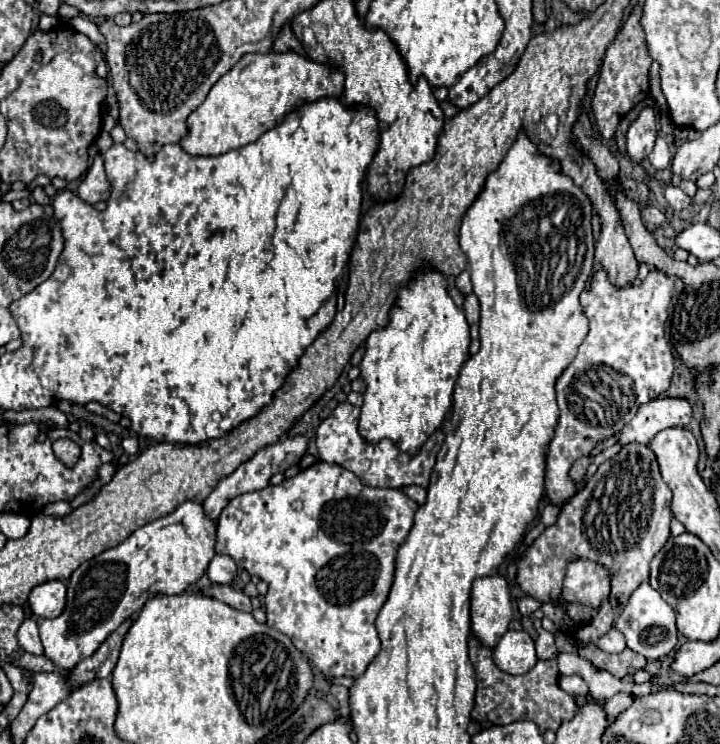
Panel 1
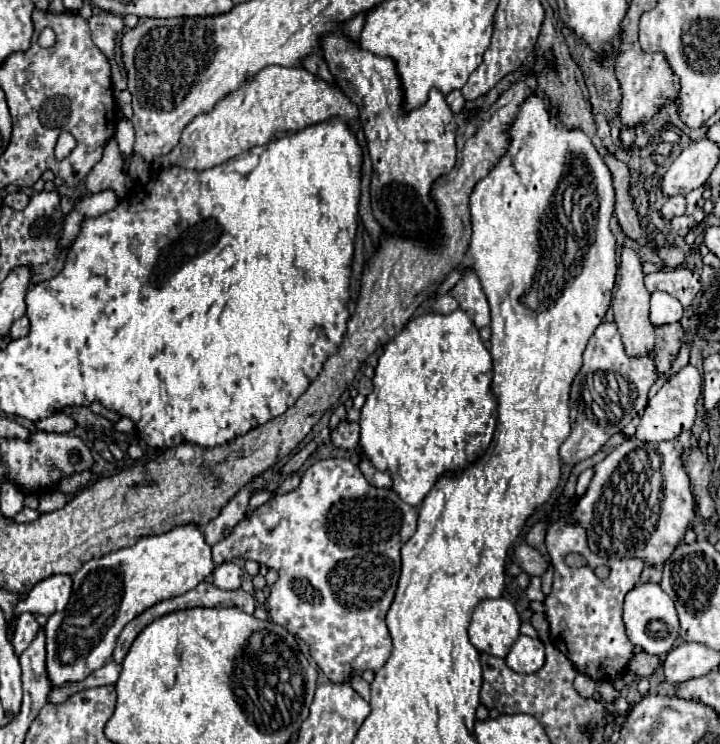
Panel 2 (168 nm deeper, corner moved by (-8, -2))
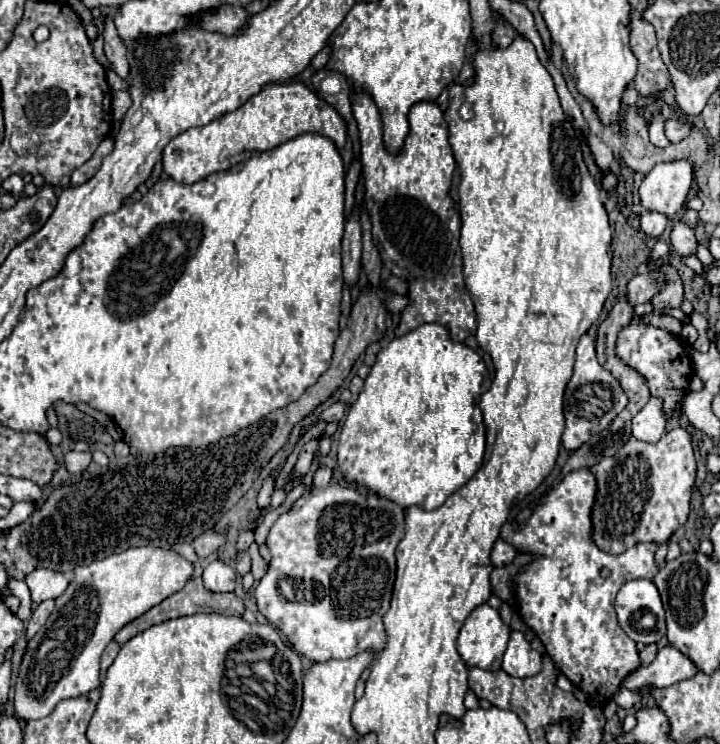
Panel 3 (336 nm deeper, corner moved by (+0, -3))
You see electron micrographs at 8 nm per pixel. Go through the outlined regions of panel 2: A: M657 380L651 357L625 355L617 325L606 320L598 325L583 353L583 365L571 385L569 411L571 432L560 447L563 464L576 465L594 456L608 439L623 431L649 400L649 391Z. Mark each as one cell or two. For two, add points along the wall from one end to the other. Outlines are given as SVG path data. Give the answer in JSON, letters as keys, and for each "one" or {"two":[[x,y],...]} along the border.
{"A":"one"}

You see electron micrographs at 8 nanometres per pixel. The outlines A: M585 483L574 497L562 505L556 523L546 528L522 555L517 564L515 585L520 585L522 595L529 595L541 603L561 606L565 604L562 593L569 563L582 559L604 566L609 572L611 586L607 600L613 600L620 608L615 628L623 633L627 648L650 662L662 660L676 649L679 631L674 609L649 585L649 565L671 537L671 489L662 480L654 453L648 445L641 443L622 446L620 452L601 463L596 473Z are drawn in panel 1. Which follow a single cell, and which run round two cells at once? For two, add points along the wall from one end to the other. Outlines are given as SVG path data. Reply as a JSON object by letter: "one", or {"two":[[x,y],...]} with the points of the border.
{"A":{"two":[[648,582],[643,581],[629,595],[627,602],[620,609]]}}

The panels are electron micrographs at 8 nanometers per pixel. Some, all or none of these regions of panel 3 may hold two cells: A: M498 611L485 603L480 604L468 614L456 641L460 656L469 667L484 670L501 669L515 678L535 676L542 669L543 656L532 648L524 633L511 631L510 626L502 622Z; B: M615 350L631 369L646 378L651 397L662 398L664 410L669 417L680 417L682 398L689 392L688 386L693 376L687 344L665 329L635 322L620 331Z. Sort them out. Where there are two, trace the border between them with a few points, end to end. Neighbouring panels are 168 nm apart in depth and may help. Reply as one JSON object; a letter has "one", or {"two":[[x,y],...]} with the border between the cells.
{"A":{"two":[[511,631],[503,652],[501,668]]},"B":"one"}

